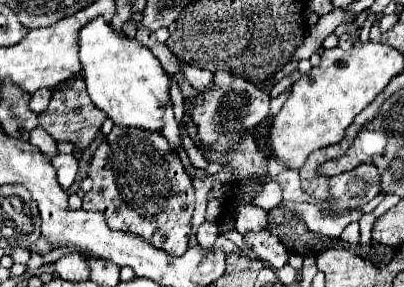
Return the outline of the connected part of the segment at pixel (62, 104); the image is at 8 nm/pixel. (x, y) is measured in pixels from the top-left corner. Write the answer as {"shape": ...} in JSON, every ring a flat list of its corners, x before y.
{"shape":[[73,79,69,87,53,91,53,99,49,101,49,107,39,113,39,125,55,141,71,141,71,143,75,143,77,151,83,151,93,141,93,137,97,135,105,117,107,115,91,103,91,99,85,91,85,81,83,79]]}

